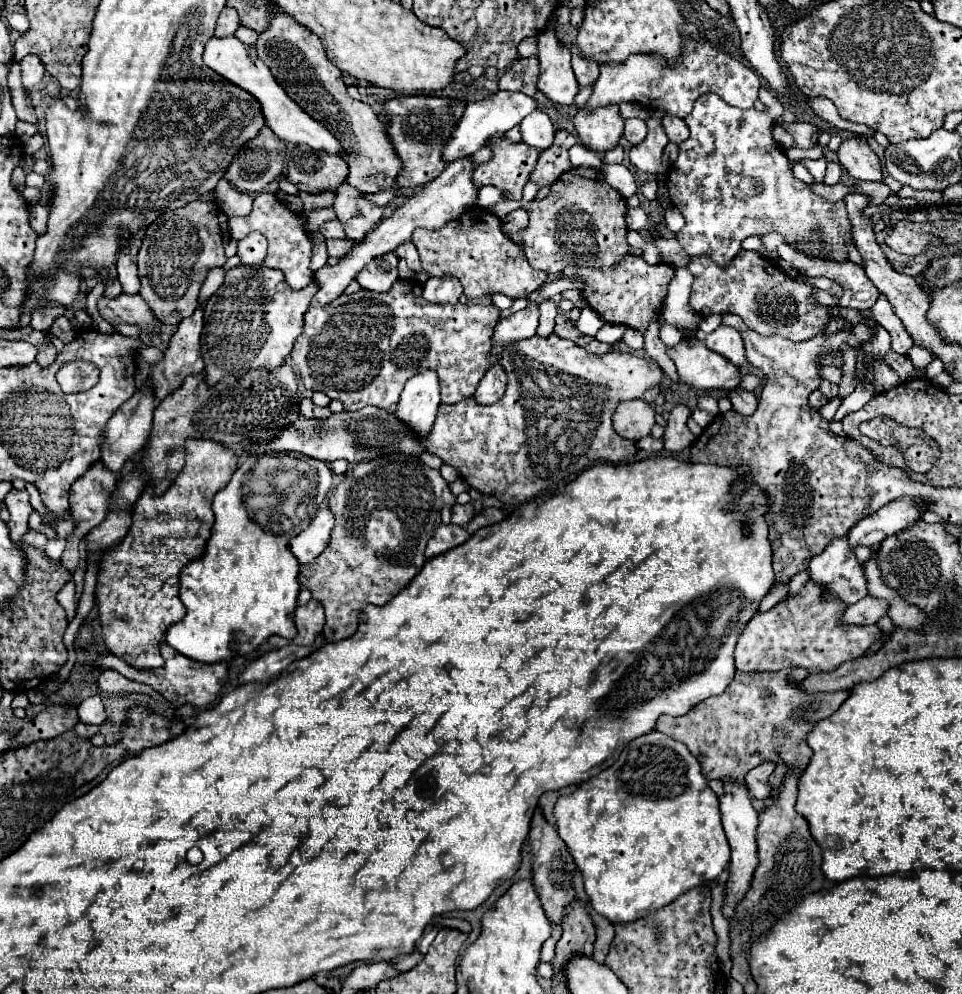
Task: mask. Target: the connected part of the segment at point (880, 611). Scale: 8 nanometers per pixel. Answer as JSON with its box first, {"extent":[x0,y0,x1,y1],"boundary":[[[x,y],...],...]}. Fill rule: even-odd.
{"extent":[843,596,887,624],"boundary":[[[867,596],[867,598],[859,600],[857,604],[851,604],[845,610],[843,622],[845,624],[875,624],[885,614],[887,614],[887,602]]]}

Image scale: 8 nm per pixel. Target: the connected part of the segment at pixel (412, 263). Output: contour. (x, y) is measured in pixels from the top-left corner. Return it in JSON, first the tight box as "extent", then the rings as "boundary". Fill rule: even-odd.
{"extent":[395,242,421,272],"boundary":[[[403,242],[395,254],[399,258],[405,258],[407,260],[407,266],[413,270],[413,272],[419,272],[421,270],[421,260],[419,260],[419,254],[417,254],[417,248],[413,246],[413,242]]]}

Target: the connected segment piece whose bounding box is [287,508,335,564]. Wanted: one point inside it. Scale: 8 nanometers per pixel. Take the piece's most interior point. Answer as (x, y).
(307, 546)

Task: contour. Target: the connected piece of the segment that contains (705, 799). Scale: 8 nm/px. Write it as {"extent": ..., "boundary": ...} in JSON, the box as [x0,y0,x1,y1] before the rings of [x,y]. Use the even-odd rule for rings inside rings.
{"extent":[553,730,731,922],"boundary":[[[657,730],[645,734],[645,736],[639,736],[635,740],[631,740],[625,750],[621,752],[619,760],[609,766],[607,770],[603,770],[601,774],[589,778],[587,782],[579,784],[575,792],[571,794],[565,794],[561,796],[557,802],[555,802],[555,808],[553,808],[553,814],[555,814],[555,820],[557,820],[557,830],[563,838],[563,842],[567,844],[571,856],[575,858],[575,864],[579,866],[581,874],[583,874],[583,882],[585,882],[585,892],[589,894],[591,898],[591,904],[593,908],[603,914],[607,920],[611,922],[631,922],[631,920],[637,920],[637,918],[643,918],[645,914],[653,912],[655,908],[661,908],[665,904],[669,904],[671,900],[675,900],[677,896],[681,896],[683,892],[691,890],[691,888],[697,888],[701,884],[707,884],[711,880],[715,880],[729,864],[729,858],[731,858],[731,850],[729,850],[729,842],[725,838],[725,832],[721,828],[721,814],[719,814],[719,798],[715,796],[715,792],[709,788],[705,776],[701,774],[701,766],[697,762],[697,758],[689,752],[689,748],[683,744],[683,742],[677,742],[673,738],[669,738],[667,734],[661,734]]]}

